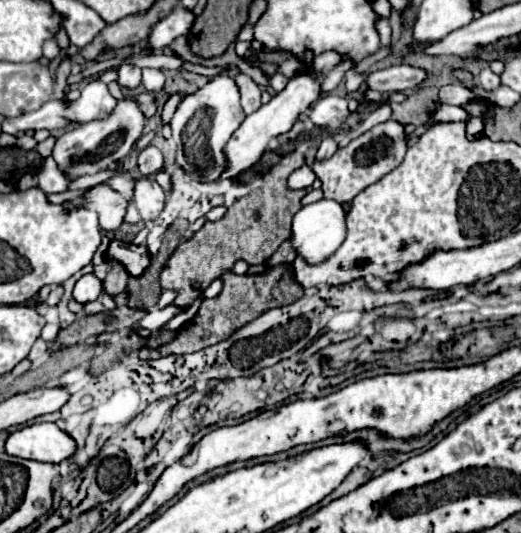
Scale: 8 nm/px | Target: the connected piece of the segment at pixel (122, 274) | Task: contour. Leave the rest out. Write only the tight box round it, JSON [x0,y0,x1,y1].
[103,262,129,297]

